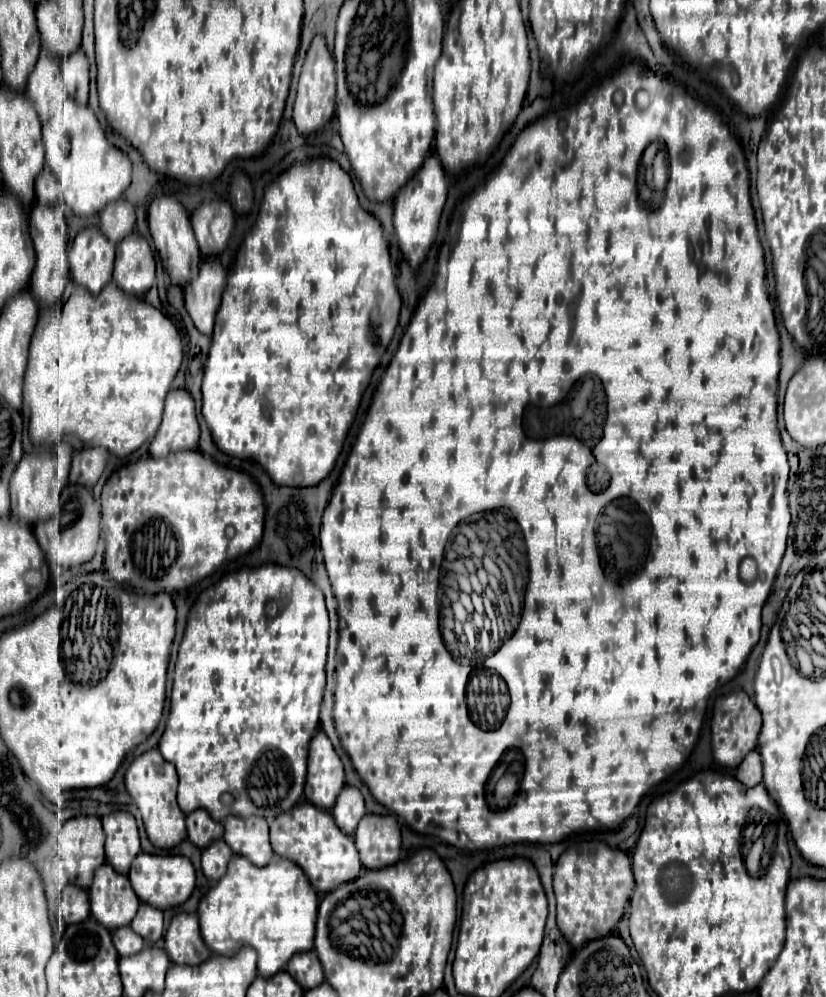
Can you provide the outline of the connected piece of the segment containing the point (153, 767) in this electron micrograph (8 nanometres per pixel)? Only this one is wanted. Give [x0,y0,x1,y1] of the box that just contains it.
[124,755,186,849]

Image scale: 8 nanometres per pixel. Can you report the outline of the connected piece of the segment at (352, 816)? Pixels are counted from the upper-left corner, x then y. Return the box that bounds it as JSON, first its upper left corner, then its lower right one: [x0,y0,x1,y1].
[332,787,366,835]

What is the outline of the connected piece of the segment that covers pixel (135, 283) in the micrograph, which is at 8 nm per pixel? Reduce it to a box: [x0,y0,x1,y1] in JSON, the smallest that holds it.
[114,233,156,297]

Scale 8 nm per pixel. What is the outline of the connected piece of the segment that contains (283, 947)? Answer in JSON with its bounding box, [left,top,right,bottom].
[200,855,318,977]

